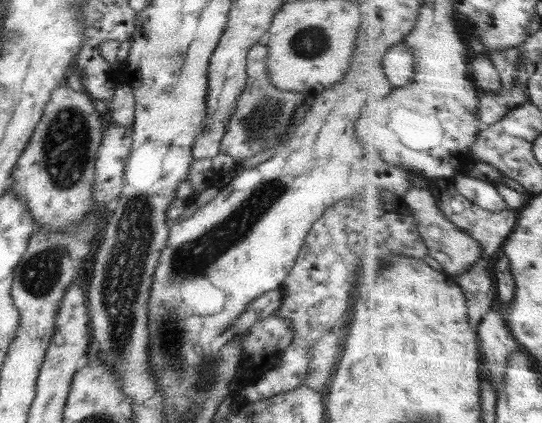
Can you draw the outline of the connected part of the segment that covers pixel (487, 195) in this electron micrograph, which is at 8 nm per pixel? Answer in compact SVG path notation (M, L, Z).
M456 174L455 178L460 194L475 201L482 207L488 208L490 211L500 211L509 208L507 207L507 201L503 198L504 196L498 190L498 184L482 183L478 178L470 178L461 174Z

